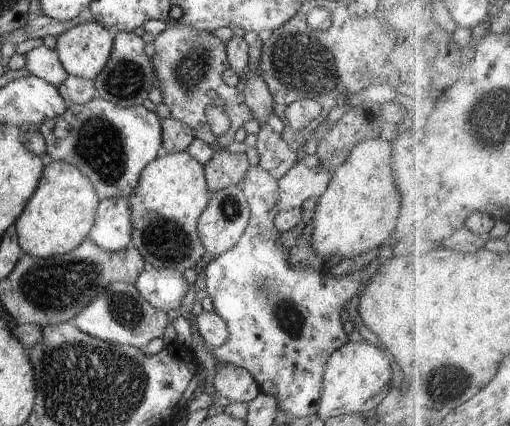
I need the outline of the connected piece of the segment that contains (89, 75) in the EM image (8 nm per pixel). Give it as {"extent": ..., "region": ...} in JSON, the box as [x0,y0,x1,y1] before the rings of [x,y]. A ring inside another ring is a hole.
{"extent":[55,21,113,80],"region":[[[90,21],[58,35],[55,51],[69,75],[95,80],[110,58],[113,37],[112,30]]]}

